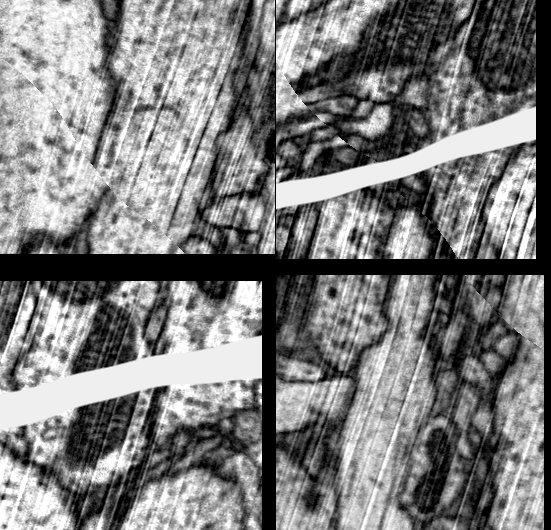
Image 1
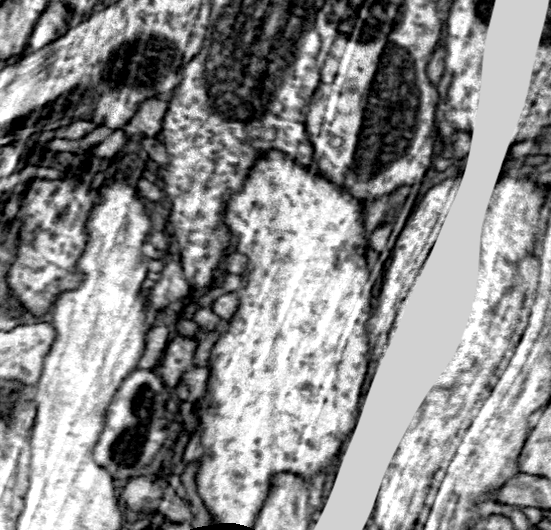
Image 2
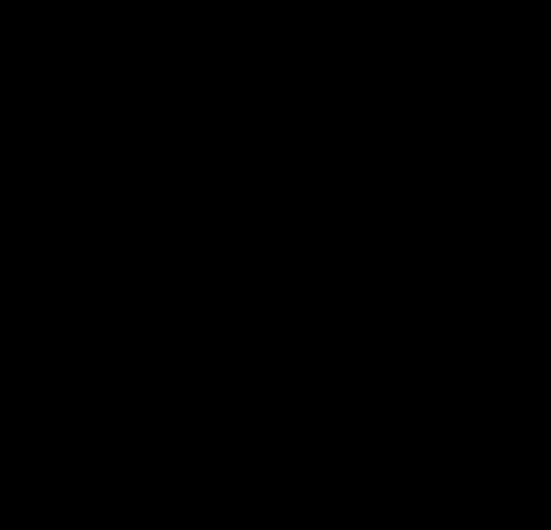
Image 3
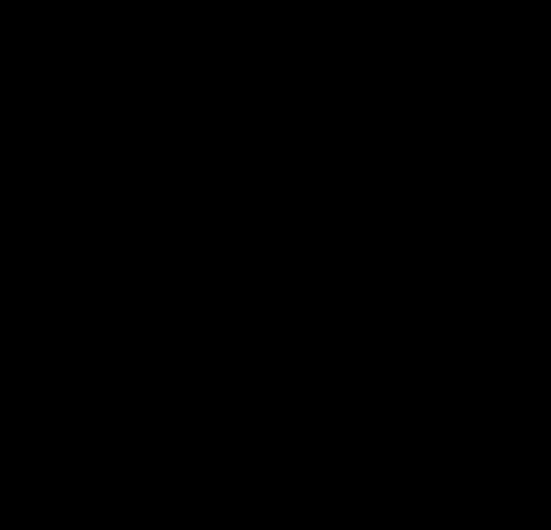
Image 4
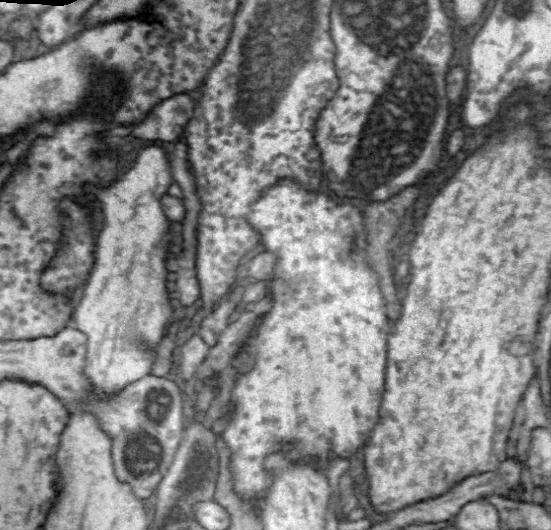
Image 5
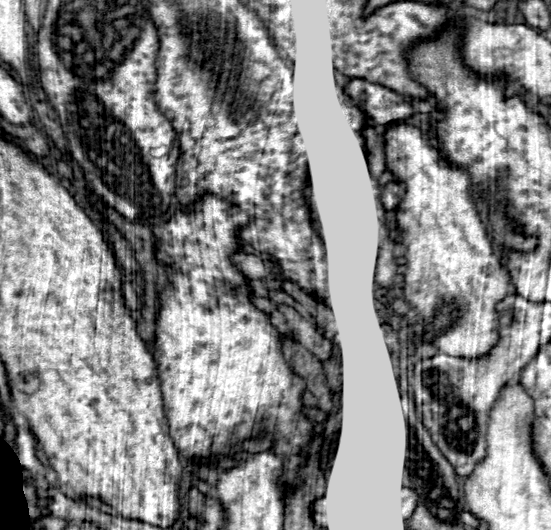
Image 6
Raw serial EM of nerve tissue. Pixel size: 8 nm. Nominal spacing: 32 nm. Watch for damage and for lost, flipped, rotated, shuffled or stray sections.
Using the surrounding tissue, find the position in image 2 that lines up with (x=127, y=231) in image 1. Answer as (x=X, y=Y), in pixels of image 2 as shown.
(x=411, y=489)

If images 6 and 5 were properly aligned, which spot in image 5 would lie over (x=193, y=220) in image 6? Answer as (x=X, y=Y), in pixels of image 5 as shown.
(x=307, y=211)

